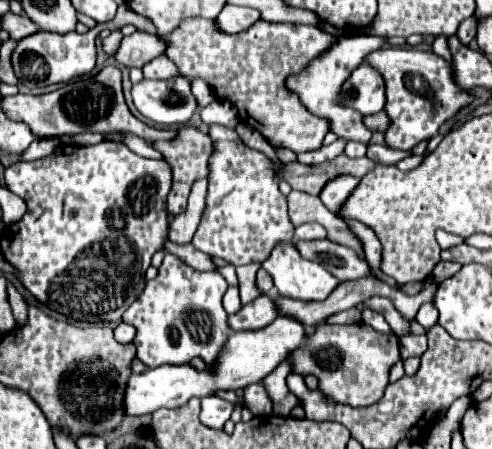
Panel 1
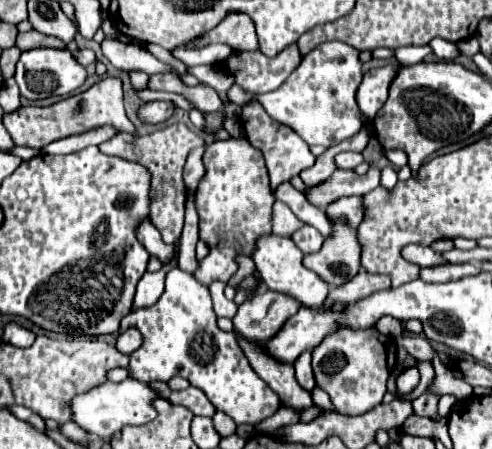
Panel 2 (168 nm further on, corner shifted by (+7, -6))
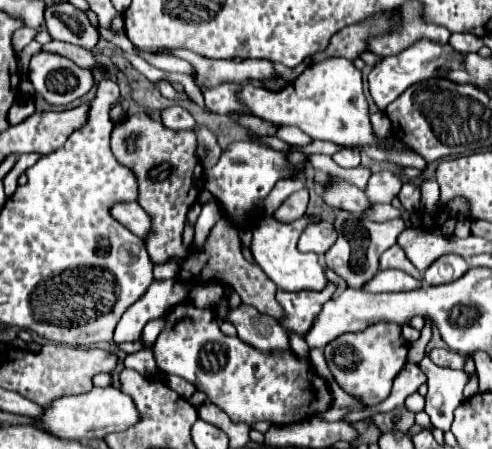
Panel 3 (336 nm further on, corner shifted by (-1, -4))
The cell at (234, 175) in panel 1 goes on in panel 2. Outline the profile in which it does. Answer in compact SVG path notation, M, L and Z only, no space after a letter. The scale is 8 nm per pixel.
M246 138L210 142L202 162L206 174L196 190L196 210L200 216L200 240L210 252L200 262L194 276L204 284L212 284L214 280L228 282L228 278L238 270L236 258L252 258L258 238L272 234L274 194L270 190L268 170L262 154L260 150L252 148Z

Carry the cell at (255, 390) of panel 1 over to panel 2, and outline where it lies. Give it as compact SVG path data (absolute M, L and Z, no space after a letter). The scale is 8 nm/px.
M172 268L166 274L166 288L156 304L134 308L120 322L120 332L136 328L144 342L130 354L130 376L140 382L168 382L172 376L188 378L192 386L206 392L208 400L226 412L236 424L258 426L270 418L278 408L278 396L252 370L234 332L224 332L216 324L212 296L208 286L198 282L192 274Z

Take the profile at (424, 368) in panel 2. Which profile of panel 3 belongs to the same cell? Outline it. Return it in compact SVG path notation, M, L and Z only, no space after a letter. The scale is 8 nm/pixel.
M415 392L414 394L410 395L405 400L406 408L413 413L417 413L424 410L424 405L425 405L425 398L418 392Z

